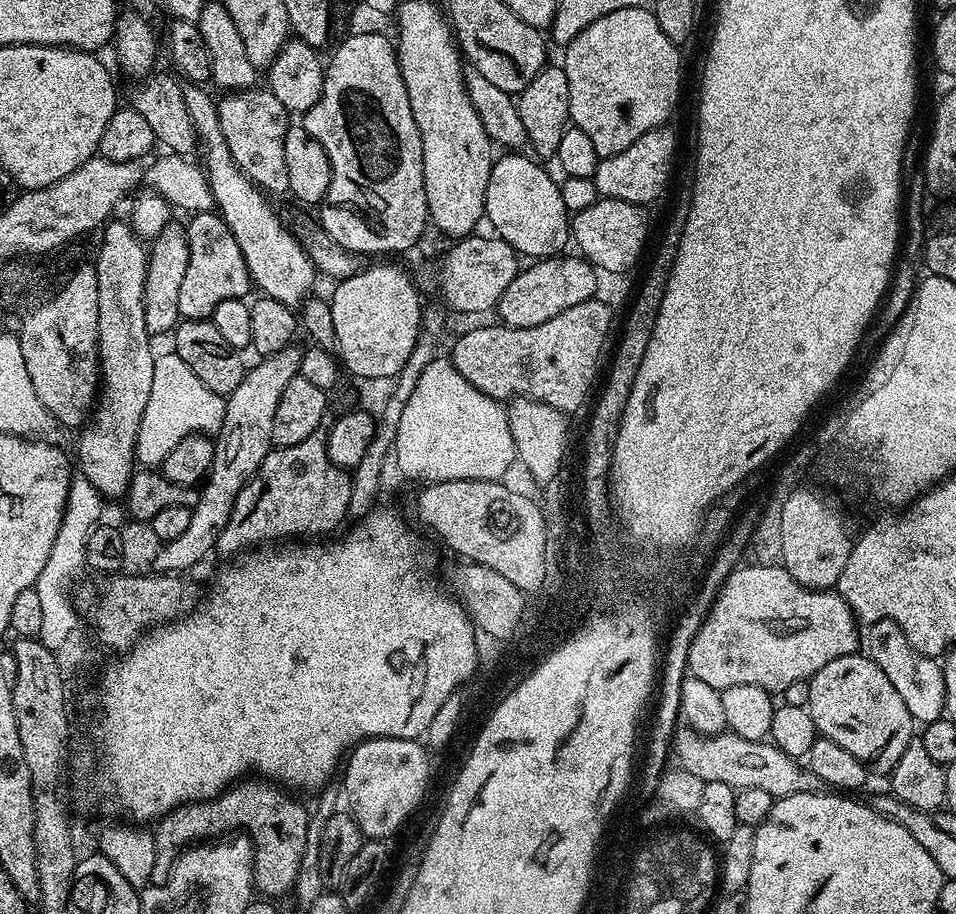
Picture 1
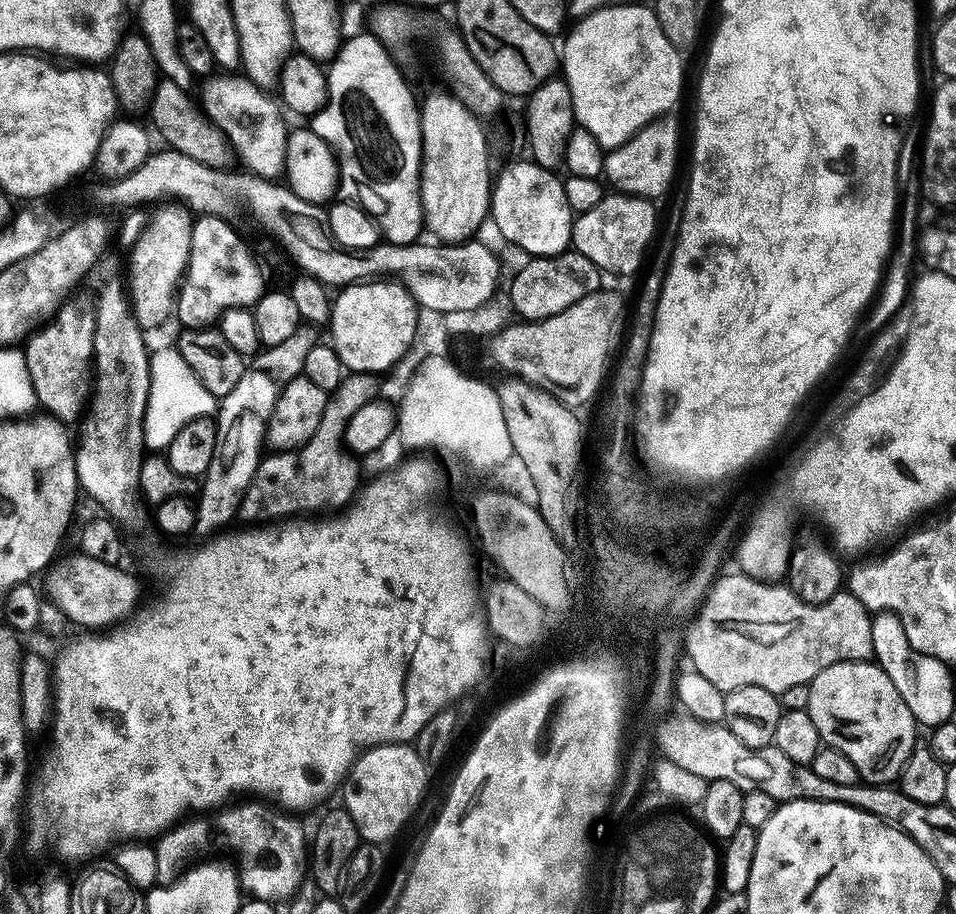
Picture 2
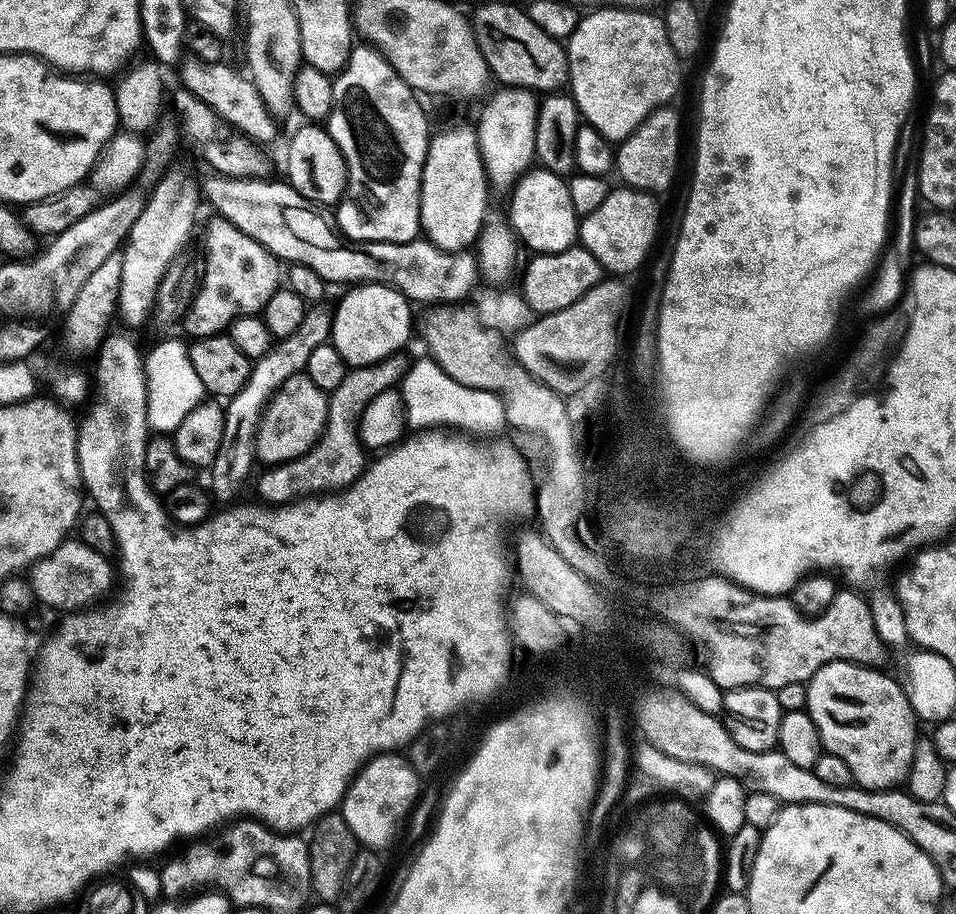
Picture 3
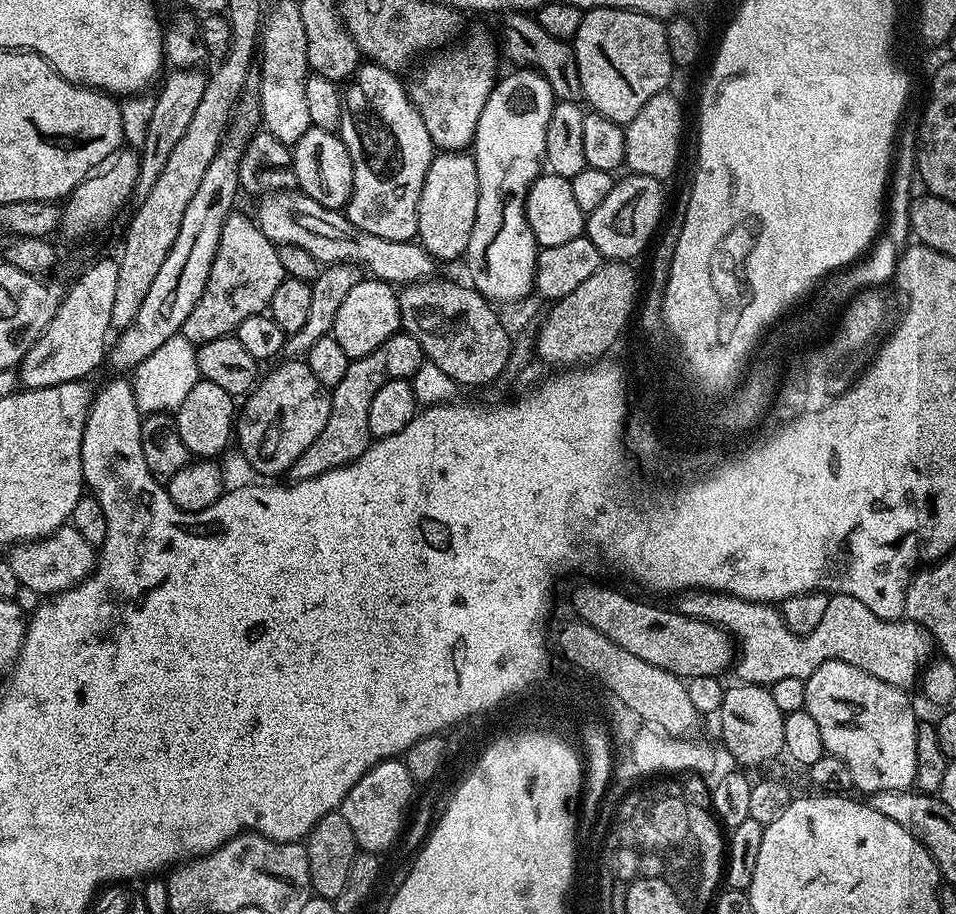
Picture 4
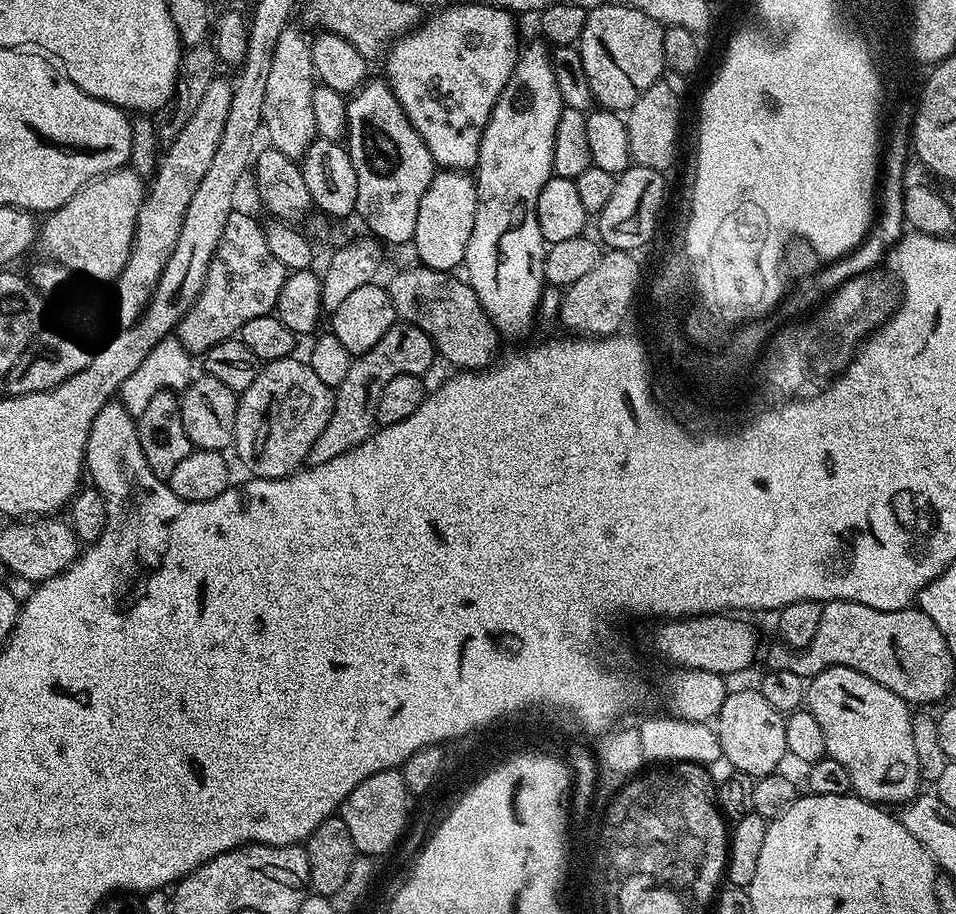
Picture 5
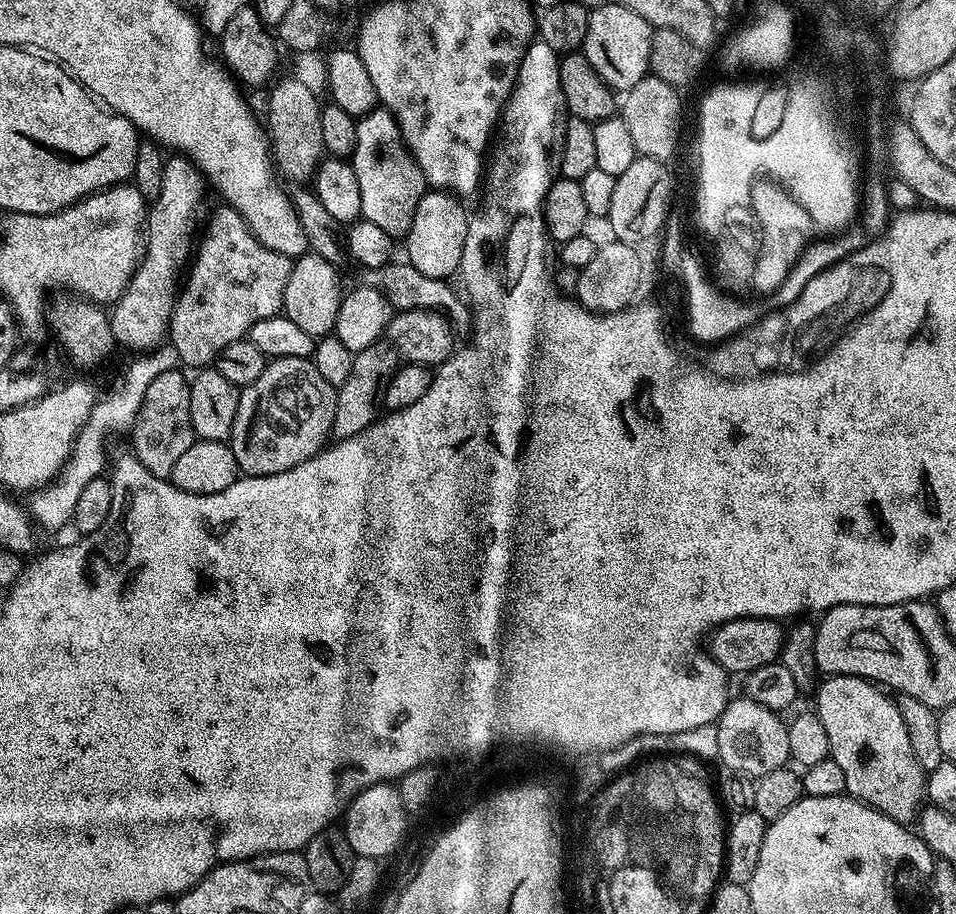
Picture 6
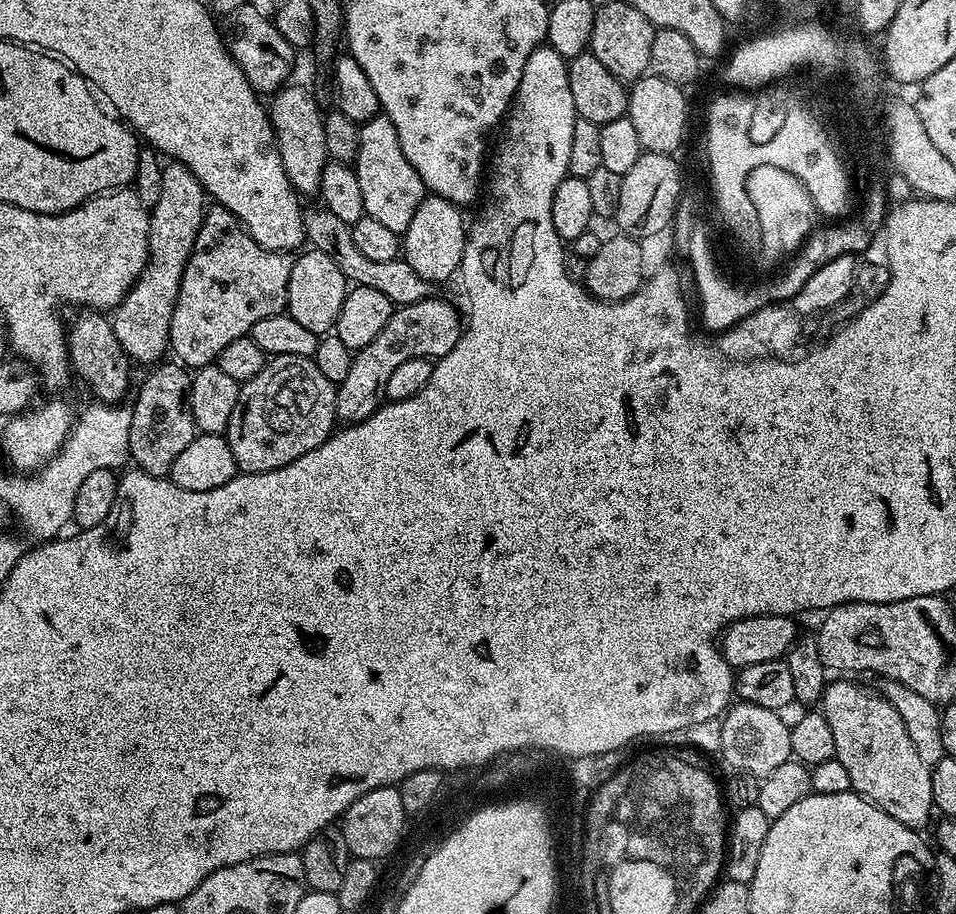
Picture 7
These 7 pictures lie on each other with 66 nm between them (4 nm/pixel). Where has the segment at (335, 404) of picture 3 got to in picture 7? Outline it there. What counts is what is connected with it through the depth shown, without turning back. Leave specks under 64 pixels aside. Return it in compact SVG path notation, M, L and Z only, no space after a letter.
M419 300L413 304L401 304L393 311L390 322L370 342L370 346L355 349L352 365L346 378L336 389L336 418L341 425L360 424L381 407L385 399L386 382L402 362L410 358L439 358L450 354L460 340L462 316L452 304L444 300Z

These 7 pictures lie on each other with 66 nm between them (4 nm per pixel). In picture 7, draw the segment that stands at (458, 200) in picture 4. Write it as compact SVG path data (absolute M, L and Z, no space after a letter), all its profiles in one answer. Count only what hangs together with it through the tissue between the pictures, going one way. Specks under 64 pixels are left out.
M431 194L425 195L418 210L414 210L414 218L402 234L402 258L423 280L435 282L457 275L466 243L466 224L464 228L464 216L460 212L463 211L457 205Z

